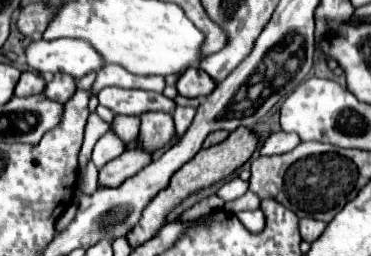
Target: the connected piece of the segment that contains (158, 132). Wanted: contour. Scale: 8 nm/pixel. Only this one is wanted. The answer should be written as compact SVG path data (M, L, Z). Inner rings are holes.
M148 111L140 115L140 137L138 137L138 149L144 149L148 153L156 153L158 149L166 147L174 137L174 119L170 113L154 113Z

